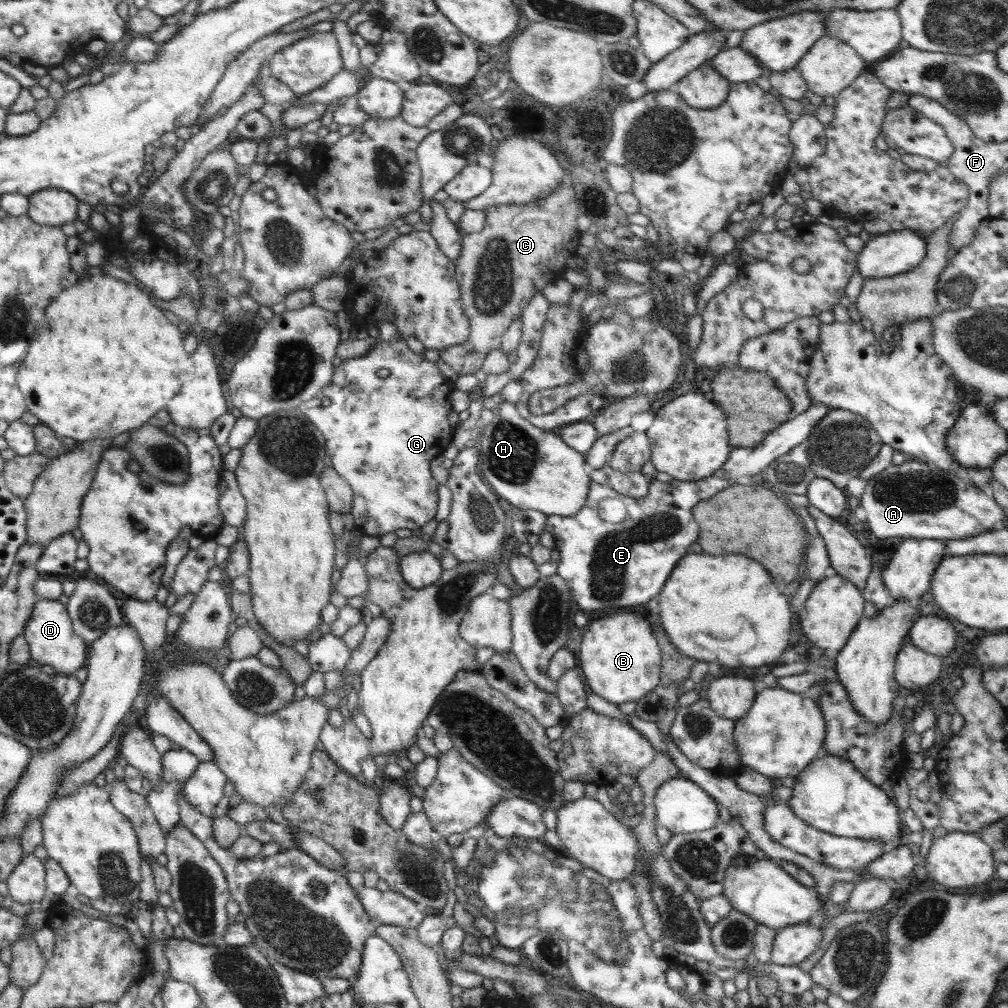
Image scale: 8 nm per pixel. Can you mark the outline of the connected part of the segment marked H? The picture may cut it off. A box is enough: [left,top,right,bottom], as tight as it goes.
[478,402,592,516]

